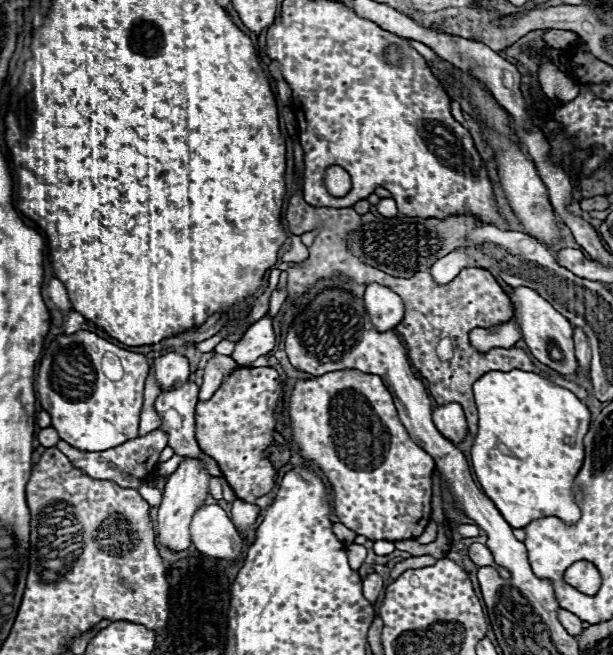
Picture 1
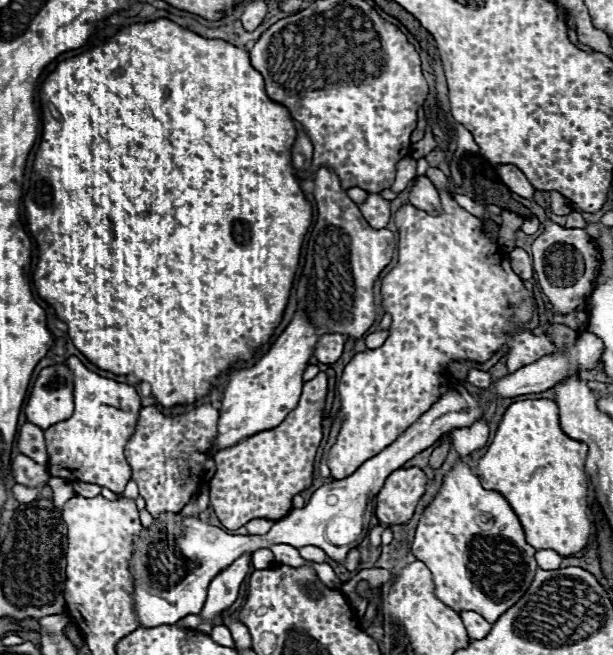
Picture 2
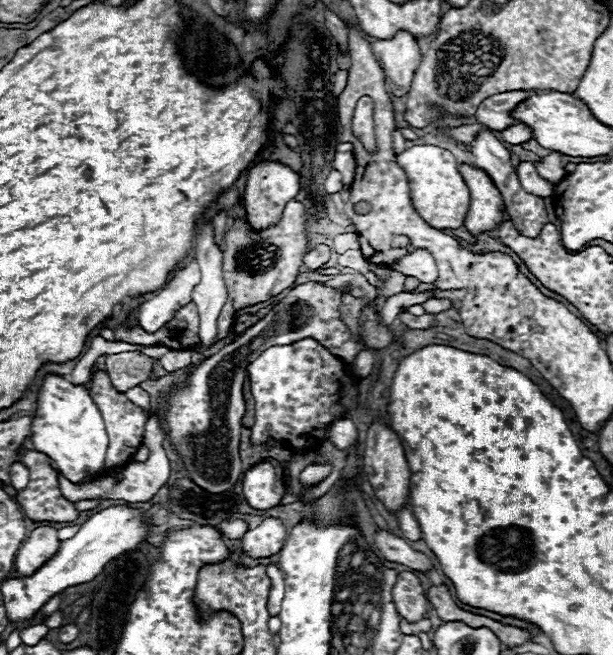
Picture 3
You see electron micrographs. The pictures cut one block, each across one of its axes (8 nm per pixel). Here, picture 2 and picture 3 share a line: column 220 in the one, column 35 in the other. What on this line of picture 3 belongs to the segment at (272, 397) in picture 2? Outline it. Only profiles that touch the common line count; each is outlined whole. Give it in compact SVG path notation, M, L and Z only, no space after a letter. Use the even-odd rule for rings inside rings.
M46 374L36 398L36 410L32 416L30 446L50 456L64 478L78 484L82 478L96 474L106 456L108 434L102 414L82 384L72 384L64 376Z

